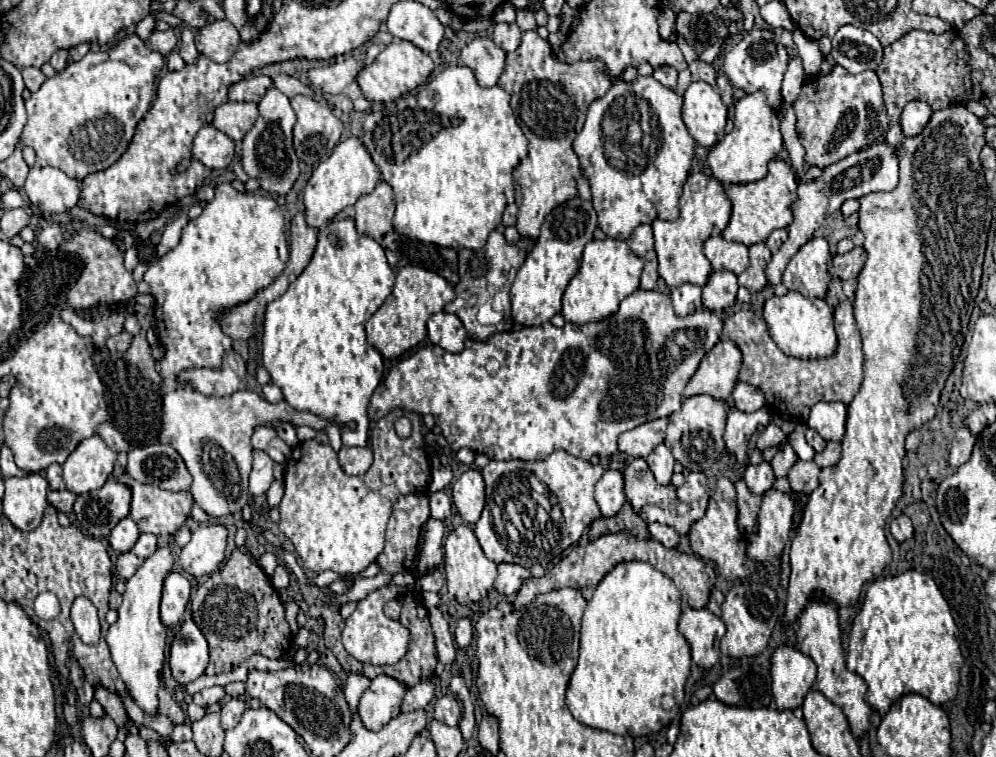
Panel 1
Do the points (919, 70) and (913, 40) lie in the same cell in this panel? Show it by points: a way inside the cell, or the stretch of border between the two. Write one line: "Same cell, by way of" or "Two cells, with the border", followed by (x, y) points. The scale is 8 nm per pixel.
Same cell, by way of (912, 62)

